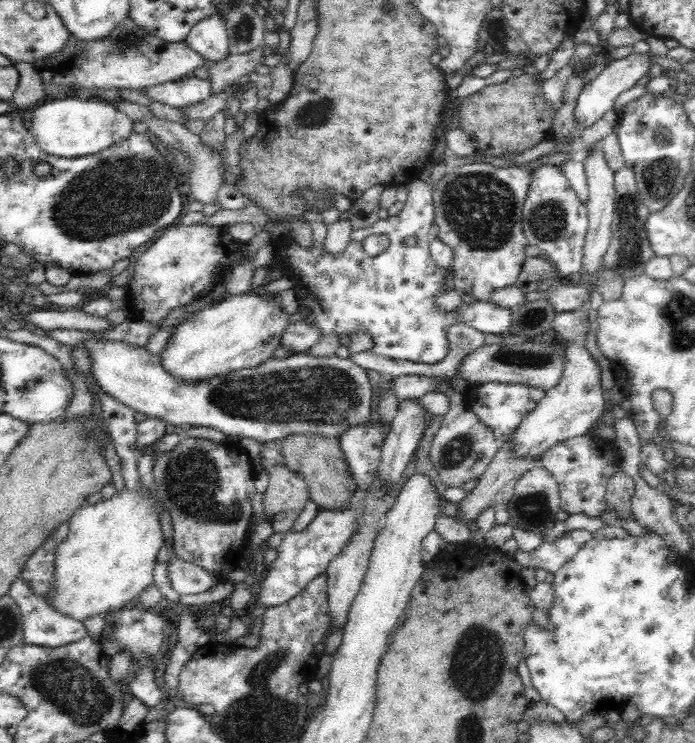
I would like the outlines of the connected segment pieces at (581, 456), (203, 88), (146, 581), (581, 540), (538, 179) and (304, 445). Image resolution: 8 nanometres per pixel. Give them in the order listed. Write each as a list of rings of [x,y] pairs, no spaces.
[[[584,433],[552,446],[546,452],[542,464],[557,480],[560,491],[560,509],[570,515],[584,513],[589,517],[600,517],[609,508],[606,502],[609,480],[621,468],[616,458],[614,444],[608,442],[608,448],[596,443],[597,433]]]
[[[194,75],[186,76],[177,82],[148,88],[143,94],[147,94],[155,102],[178,109],[200,105],[213,96],[208,79],[198,79]]]
[[[145,486],[138,492],[125,489],[108,500],[95,504],[84,504],[69,518],[69,531],[66,538],[59,542],[53,550],[54,576],[52,588],[44,596],[45,602],[54,613],[76,622],[87,620],[110,612],[120,612],[125,607],[136,604],[142,592],[153,584],[154,566],[157,564],[156,554],[164,542],[161,533],[155,502],[149,498]]]
[[[564,526],[564,530],[553,540],[553,542],[544,542],[542,546],[538,546],[532,552],[520,552],[519,550],[513,554],[512,560],[516,561],[522,569],[542,569],[548,574],[556,575],[570,559],[584,546],[584,544],[594,538],[595,535],[587,530],[568,530]]]
[[[546,164],[535,169],[529,180],[521,216],[522,233],[526,237],[527,244],[537,246],[541,254],[553,262],[561,277],[566,277],[569,274],[582,270],[582,264],[584,264],[584,244],[587,242],[589,230],[588,205],[580,201],[560,168]]]
[[[288,433],[277,443],[283,454],[284,464],[304,477],[310,499],[318,504],[318,508],[341,509],[345,507],[355,484],[347,471],[343,454],[339,449],[338,438],[326,437],[318,433]]]

